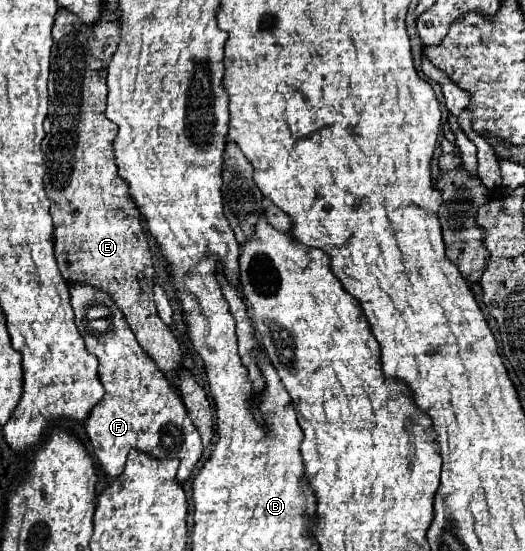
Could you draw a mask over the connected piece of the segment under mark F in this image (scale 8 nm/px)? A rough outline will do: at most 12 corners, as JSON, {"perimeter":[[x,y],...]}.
{"perimeter":[[68,286],[106,390],[86,420],[120,476],[132,448],[182,460],[202,440],[178,388],[104,290]]}

